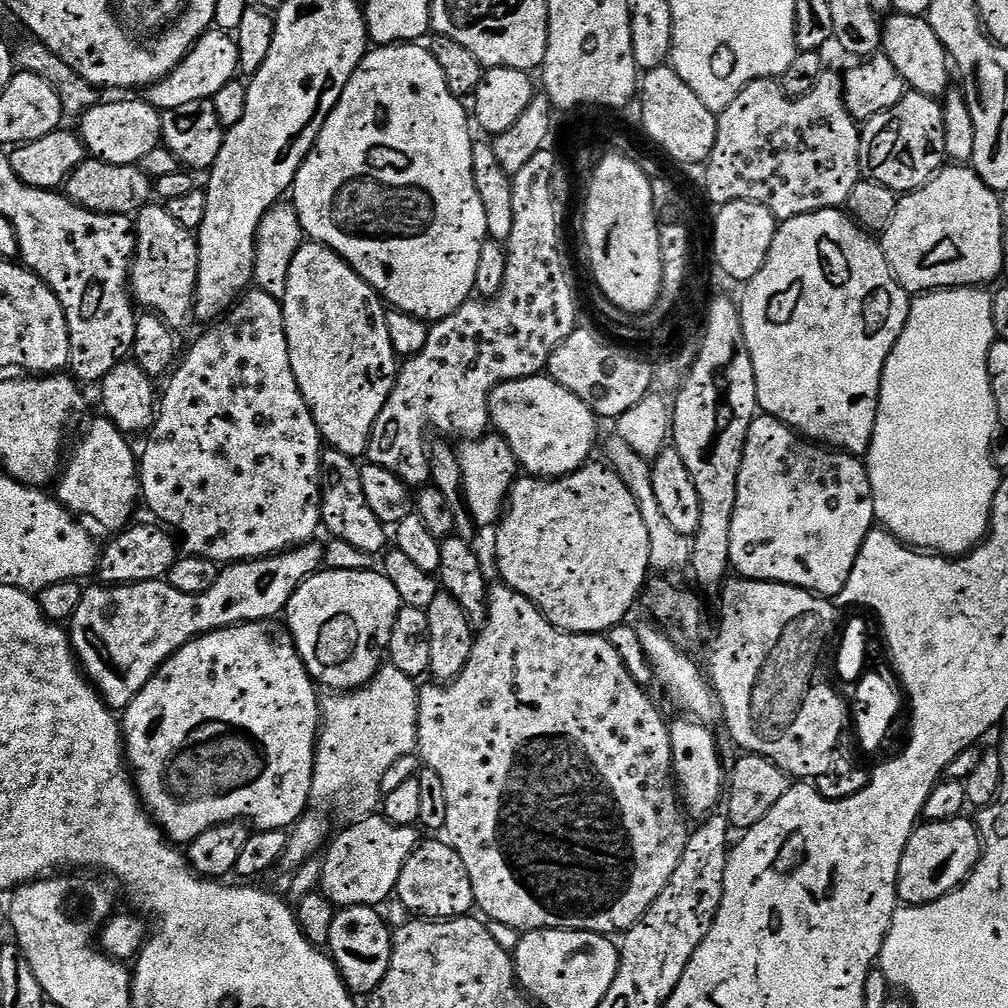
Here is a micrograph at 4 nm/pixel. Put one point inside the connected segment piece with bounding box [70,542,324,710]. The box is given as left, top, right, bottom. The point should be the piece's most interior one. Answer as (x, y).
(122, 634)

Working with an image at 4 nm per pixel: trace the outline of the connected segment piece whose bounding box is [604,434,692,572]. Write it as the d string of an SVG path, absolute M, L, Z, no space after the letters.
M612 434L612 437L607 440L604 450L609 467L619 474L627 489L634 494L634 498L638 502L642 522L646 522L646 534L650 534L652 568L660 572L676 572L679 568L687 569L692 559L692 541L689 537L678 534L678 530L674 530L674 526L670 526L666 514L662 514L662 509L658 507L658 498L654 498L651 463L632 450L630 444L619 434Z

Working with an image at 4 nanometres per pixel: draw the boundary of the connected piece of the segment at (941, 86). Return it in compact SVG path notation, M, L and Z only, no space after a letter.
M906 12L889 15L882 24L882 52L894 62L894 70L903 78L911 91L927 96L943 97L950 87L950 57L942 46L938 34L928 24L924 16L911 16Z

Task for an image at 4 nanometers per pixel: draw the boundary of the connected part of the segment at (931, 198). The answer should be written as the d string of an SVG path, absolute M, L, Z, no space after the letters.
M945 166L921 188L901 195L894 218L884 227L882 247L905 292L974 288L998 279L1004 268L1004 212L1000 200L971 166Z

